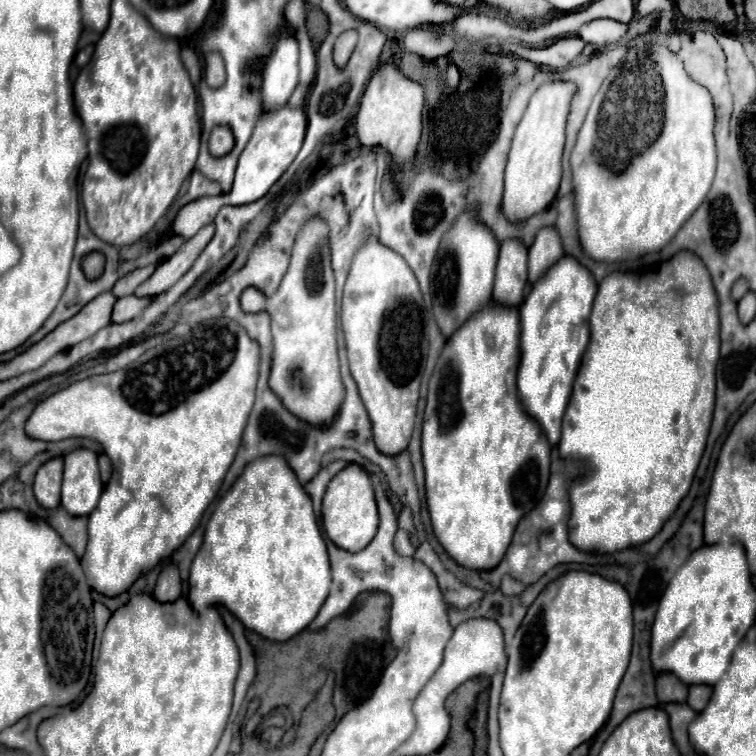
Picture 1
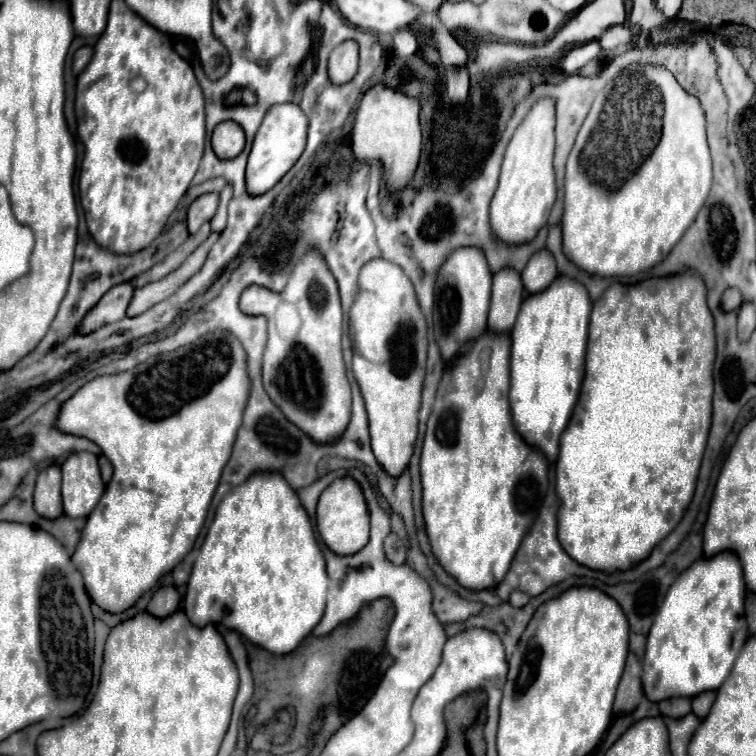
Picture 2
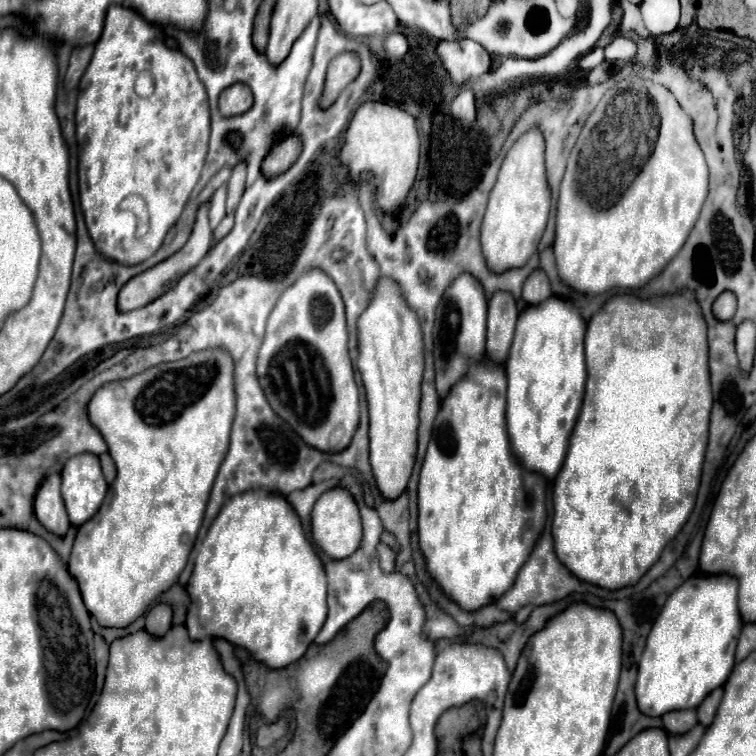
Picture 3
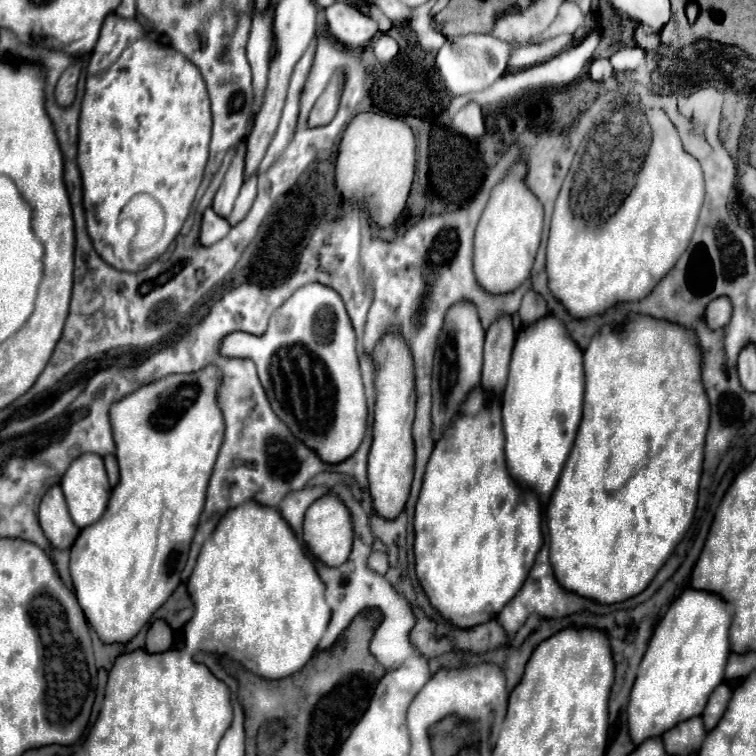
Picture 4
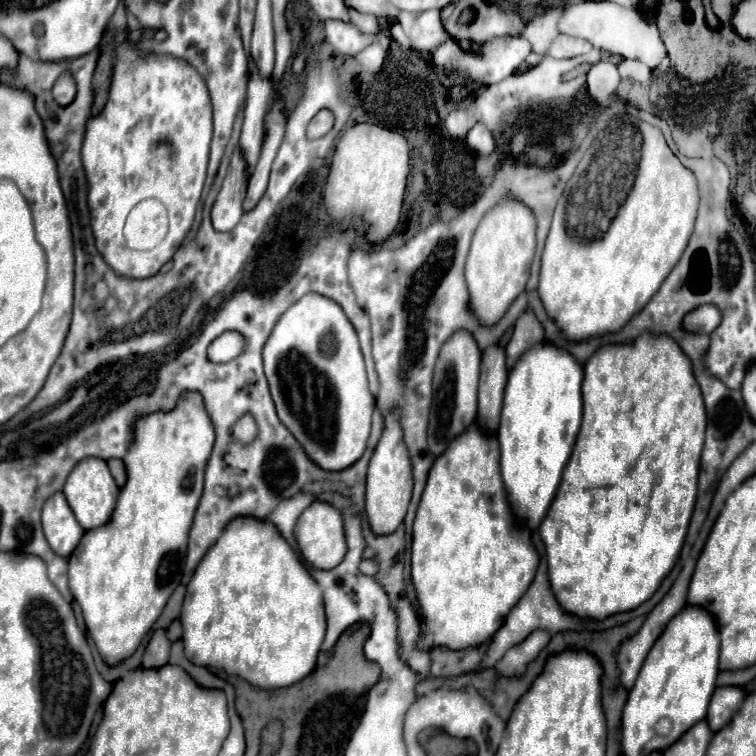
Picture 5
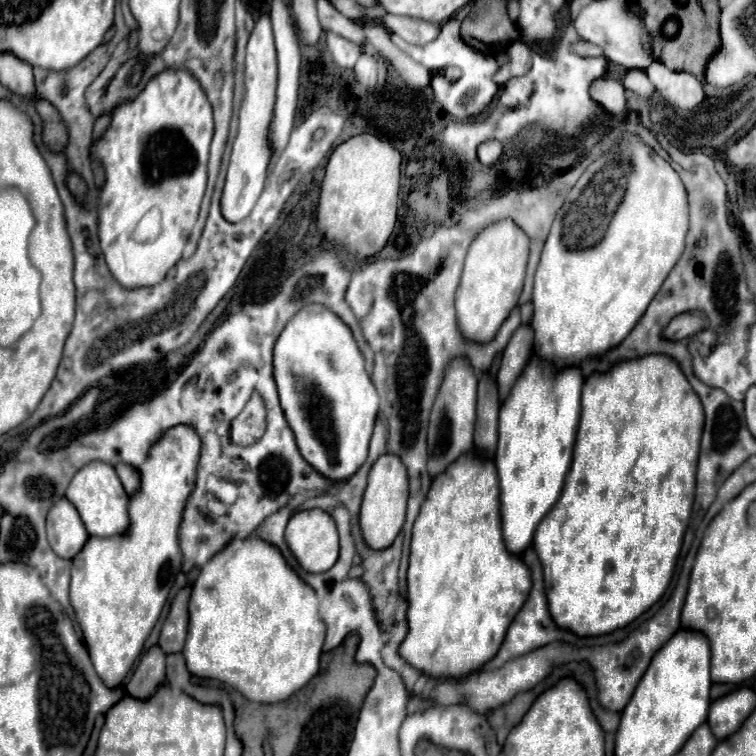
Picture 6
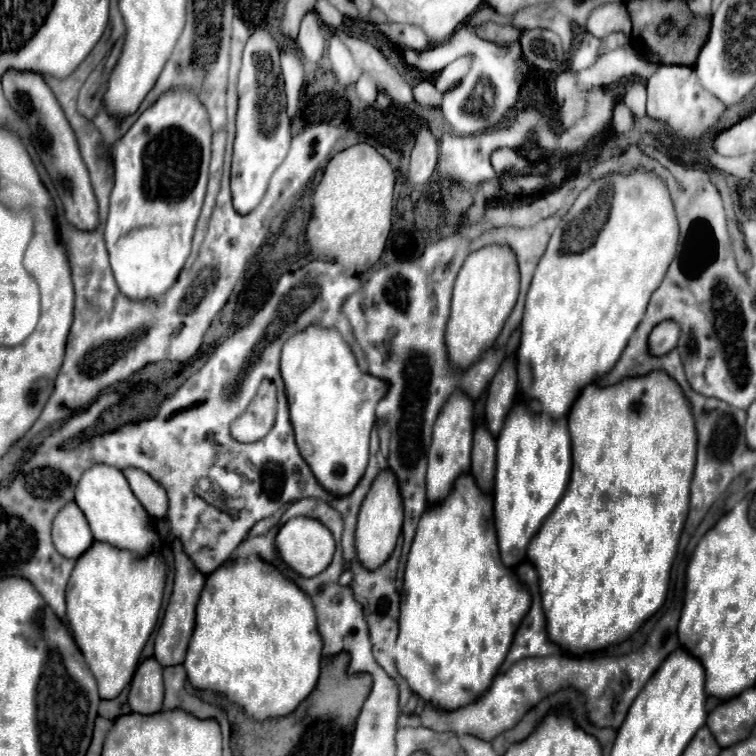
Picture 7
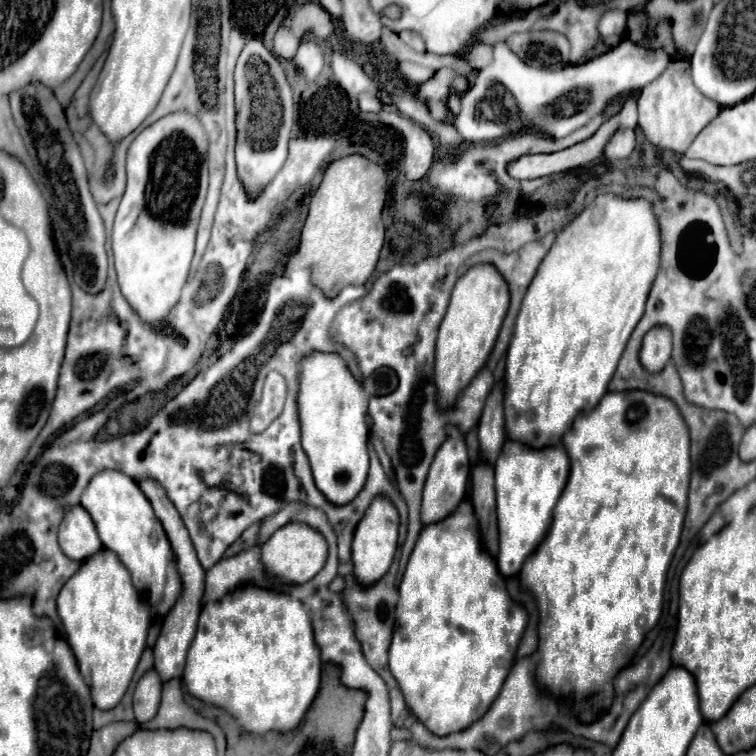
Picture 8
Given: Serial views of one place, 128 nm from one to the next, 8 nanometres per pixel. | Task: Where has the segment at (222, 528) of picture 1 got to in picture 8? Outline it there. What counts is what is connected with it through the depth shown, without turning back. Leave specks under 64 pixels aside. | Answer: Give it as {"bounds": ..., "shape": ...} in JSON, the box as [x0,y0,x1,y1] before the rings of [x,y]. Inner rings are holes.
{"bounds":[184,584,320,734],"shape":[[[254,584],[238,586],[222,600],[206,602],[200,612],[198,632],[192,640],[190,662],[184,666],[186,690],[210,704],[230,712],[248,732],[266,734],[268,730],[288,732],[306,714],[320,688],[320,650],[314,644],[312,620],[304,604],[290,594],[264,590]]]}

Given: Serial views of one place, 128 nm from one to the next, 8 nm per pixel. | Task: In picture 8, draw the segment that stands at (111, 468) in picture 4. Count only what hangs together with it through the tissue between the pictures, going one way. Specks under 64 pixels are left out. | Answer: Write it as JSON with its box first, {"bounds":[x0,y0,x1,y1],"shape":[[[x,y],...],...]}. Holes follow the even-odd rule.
{"bounds":[136,478,206,682],"shape":[[[142,478],[142,480],[136,480],[136,484],[140,486],[142,494],[150,500],[152,504],[152,510],[154,514],[158,516],[168,540],[170,540],[170,546],[172,546],[172,552],[176,556],[176,566],[178,566],[178,574],[180,574],[180,580],[182,580],[182,592],[180,592],[180,598],[176,600],[174,608],[170,610],[170,614],[166,616],[164,624],[162,624],[162,630],[156,638],[156,644],[154,644],[154,668],[156,672],[160,672],[160,678],[162,682],[170,680],[170,678],[180,678],[182,672],[184,672],[184,664],[186,664],[186,654],[188,654],[188,648],[192,644],[192,638],[196,634],[196,624],[198,624],[198,614],[200,614],[200,608],[202,608],[202,596],[204,596],[204,578],[206,578],[206,572],[204,568],[200,566],[198,558],[196,558],[196,552],[192,548],[192,542],[190,542],[190,536],[180,520],[180,514],[176,512],[174,504],[170,502],[170,498],[166,496],[164,488],[156,482],[156,480],[150,480],[150,478]]]}

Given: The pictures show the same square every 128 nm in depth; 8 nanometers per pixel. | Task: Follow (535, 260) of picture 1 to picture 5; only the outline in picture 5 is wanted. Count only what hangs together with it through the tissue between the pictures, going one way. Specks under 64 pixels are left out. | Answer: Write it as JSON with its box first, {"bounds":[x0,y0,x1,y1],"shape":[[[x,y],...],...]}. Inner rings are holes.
{"bounds":[506,308,544,370],"shape":[[[526,308],[524,314],[520,316],[520,320],[516,320],[514,334],[506,346],[508,370],[512,368],[512,364],[520,358],[520,354],[524,350],[528,350],[532,344],[536,344],[536,340],[542,340],[542,338],[544,338],[544,328],[542,328],[540,320],[536,318],[532,308]]]}

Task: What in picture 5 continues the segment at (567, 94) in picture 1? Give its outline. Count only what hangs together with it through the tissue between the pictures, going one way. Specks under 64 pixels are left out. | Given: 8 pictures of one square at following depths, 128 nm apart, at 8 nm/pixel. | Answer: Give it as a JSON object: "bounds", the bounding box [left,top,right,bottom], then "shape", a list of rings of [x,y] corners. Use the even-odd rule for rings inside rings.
{"bounds":[464,196,536,324],"shape":[[[506,196],[500,204],[484,214],[474,232],[464,270],[468,292],[472,296],[472,310],[476,312],[476,316],[480,316],[480,320],[484,320],[484,324],[496,324],[496,320],[504,316],[512,300],[516,300],[516,296],[526,290],[534,252],[536,218],[526,204],[514,200],[512,196]]]}

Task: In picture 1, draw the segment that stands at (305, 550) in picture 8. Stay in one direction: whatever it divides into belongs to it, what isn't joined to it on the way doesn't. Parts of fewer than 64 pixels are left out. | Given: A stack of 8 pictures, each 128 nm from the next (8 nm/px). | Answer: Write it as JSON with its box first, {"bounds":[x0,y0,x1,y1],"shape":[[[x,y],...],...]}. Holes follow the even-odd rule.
{"bounds":[322,462,378,552],"shape":[[[350,462],[344,470],[340,470],[332,484],[328,484],[324,500],[322,500],[322,522],[326,536],[338,546],[348,552],[360,552],[360,548],[368,546],[372,538],[378,532],[378,506],[376,506],[376,496],[374,496],[374,486],[368,476],[368,472]]]}

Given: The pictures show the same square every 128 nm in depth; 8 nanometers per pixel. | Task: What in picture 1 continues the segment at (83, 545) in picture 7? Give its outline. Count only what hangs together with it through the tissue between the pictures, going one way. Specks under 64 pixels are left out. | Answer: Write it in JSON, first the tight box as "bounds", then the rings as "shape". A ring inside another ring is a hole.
{"bounds":[34,456,62,508],"shape":[[[62,456],[52,458],[40,466],[34,478],[34,496],[44,508],[60,506],[60,484],[62,484]]]}

